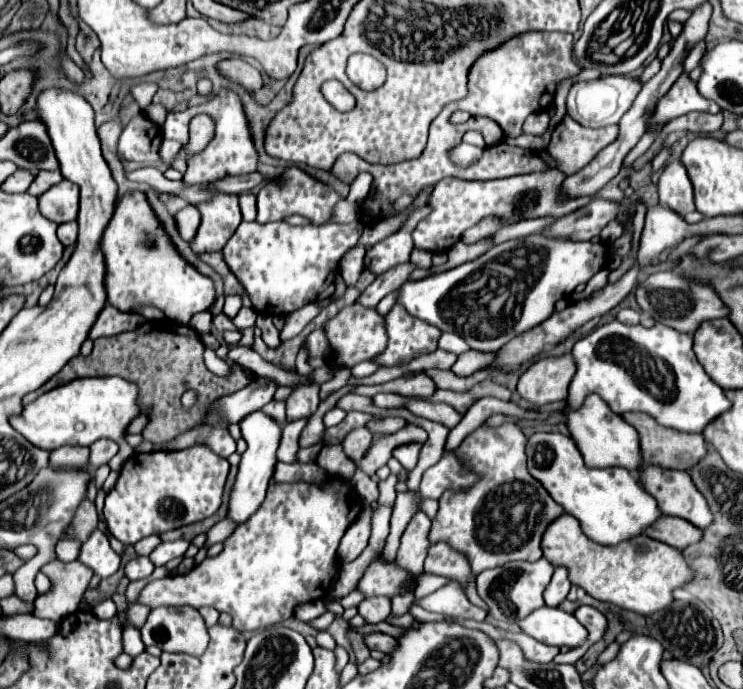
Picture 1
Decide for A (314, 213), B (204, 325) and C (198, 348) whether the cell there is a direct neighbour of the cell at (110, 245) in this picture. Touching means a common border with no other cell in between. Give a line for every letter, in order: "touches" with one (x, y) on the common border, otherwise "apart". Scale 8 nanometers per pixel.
A: apart
B: touches (196, 313)
C: touches (175, 321)

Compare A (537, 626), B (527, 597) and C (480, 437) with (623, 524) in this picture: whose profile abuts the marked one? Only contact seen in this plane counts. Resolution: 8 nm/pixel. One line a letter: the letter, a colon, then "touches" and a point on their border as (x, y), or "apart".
A: apart
B: apart
C: touches (539, 480)

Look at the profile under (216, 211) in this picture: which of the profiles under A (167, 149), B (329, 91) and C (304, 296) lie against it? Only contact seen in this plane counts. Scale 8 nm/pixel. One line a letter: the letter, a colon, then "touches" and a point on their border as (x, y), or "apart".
A: apart
B: apart
C: touches (232, 234)

